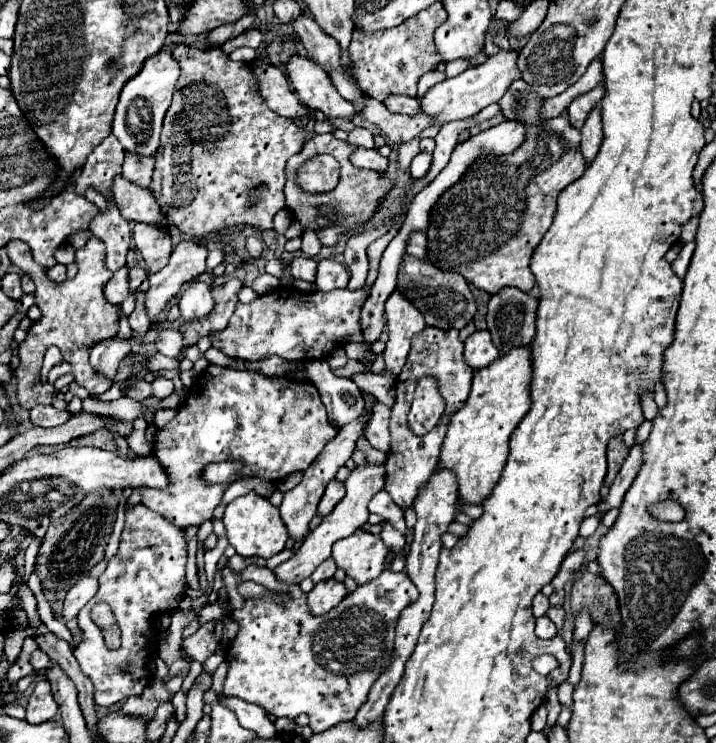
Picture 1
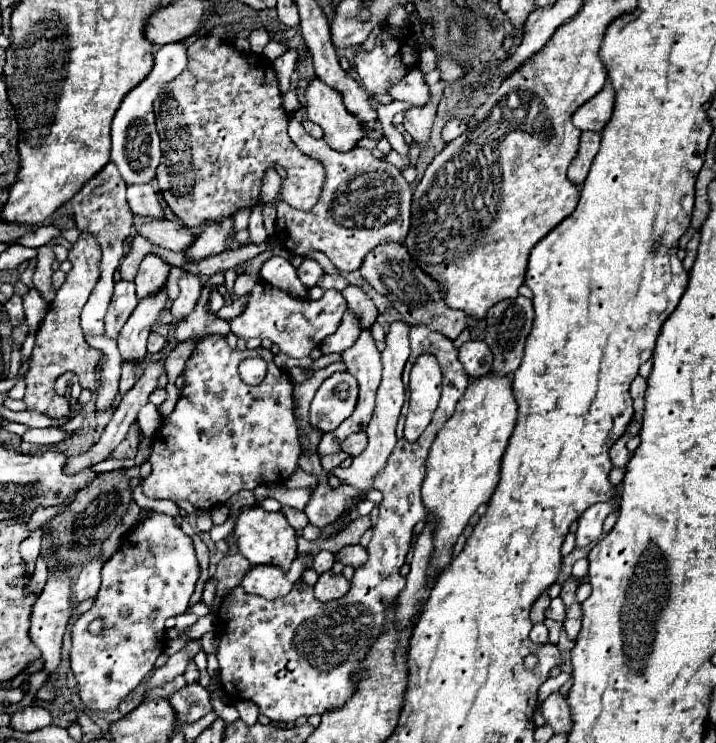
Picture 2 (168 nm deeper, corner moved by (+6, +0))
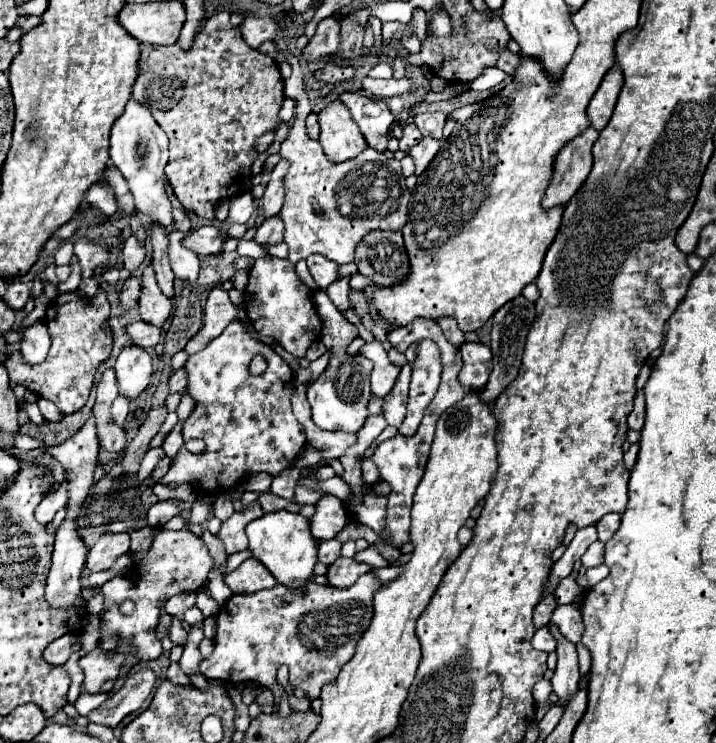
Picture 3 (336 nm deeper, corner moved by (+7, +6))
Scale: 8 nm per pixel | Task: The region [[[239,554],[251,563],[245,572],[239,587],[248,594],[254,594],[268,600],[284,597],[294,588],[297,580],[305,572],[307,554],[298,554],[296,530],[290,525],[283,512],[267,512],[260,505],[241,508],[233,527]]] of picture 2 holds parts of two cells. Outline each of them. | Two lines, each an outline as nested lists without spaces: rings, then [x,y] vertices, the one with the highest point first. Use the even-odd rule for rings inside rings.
[[[260,505],[241,508],[233,527],[239,554],[247,558],[251,565],[279,566],[283,573],[290,570],[294,559],[298,558],[296,530],[290,525],[283,512],[267,512]]]
[[[307,554],[298,555],[294,559],[291,568],[287,573],[279,566],[272,565],[250,565],[248,572],[245,572],[239,587],[242,587],[248,594],[254,594],[268,600],[284,597],[294,588],[297,580],[305,572]]]

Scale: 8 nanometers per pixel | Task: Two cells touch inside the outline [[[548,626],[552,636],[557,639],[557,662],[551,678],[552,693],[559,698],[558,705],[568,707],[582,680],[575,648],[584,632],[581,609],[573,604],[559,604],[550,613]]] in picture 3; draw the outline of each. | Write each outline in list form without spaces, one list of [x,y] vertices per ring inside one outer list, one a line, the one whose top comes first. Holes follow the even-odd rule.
[[[559,604],[550,613],[550,623],[557,627],[560,634],[577,644],[581,641],[582,632],[584,632],[584,625],[582,623],[581,609],[573,604]]]
[[[551,623],[548,626],[552,636],[557,639],[557,662],[553,678],[551,678],[552,693],[559,698],[558,705],[568,707],[572,696],[576,695],[580,680],[582,680],[579,676],[578,653],[575,648],[576,645],[565,639],[557,627],[554,627]]]

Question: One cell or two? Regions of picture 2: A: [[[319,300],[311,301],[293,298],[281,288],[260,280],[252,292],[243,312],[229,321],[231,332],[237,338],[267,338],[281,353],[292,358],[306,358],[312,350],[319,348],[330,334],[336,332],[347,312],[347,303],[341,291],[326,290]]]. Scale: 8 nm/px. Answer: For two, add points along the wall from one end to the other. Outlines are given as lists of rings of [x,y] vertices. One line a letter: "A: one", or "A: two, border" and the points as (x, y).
A: one

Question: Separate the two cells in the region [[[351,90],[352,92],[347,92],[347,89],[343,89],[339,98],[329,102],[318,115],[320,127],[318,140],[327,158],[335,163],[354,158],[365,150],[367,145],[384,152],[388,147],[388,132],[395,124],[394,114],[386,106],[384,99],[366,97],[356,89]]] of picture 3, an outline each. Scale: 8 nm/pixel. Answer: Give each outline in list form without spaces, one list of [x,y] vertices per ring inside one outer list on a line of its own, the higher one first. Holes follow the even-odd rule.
[[[343,89],[338,99],[349,109],[350,116],[357,123],[368,146],[384,152],[388,147],[388,132],[395,124],[394,114],[386,106],[384,99],[366,97],[356,89],[351,90],[352,92],[347,92],[347,89]]]
[[[339,99],[332,100],[319,112],[318,124],[318,140],[332,162],[354,158],[368,145],[349,109]]]

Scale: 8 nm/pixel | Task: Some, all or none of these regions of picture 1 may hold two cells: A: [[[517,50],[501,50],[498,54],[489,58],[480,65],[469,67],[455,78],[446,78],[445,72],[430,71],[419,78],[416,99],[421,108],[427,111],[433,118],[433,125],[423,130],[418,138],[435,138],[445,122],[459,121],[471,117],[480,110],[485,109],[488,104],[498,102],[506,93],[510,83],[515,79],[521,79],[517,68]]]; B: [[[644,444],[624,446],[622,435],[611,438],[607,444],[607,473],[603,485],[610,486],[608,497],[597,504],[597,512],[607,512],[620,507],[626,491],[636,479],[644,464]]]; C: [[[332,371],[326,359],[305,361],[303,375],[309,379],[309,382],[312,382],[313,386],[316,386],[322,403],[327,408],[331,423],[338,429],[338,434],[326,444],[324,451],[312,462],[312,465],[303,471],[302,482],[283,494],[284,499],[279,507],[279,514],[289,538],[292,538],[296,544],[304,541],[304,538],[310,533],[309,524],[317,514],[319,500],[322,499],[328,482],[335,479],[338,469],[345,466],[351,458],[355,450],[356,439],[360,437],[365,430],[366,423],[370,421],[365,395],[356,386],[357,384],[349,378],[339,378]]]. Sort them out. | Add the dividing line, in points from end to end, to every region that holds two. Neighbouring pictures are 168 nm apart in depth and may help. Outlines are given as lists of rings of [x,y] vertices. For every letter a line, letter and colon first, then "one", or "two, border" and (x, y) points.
A: two, border (446, 78), (432, 85), (421, 97), (420, 104)
B: two, border (629, 447), (621, 466), (611, 485)
C: two, border (369, 415), (359, 420), (348, 422), (338, 429)

